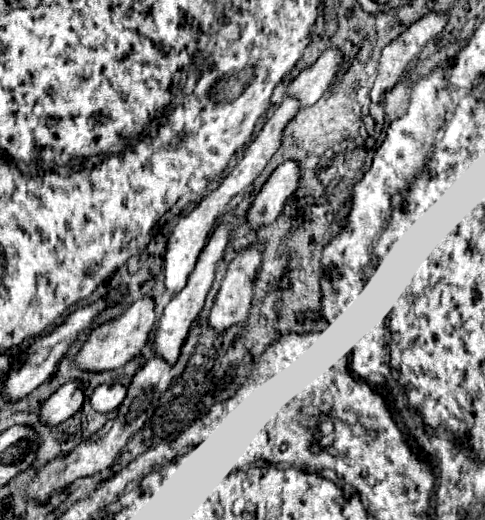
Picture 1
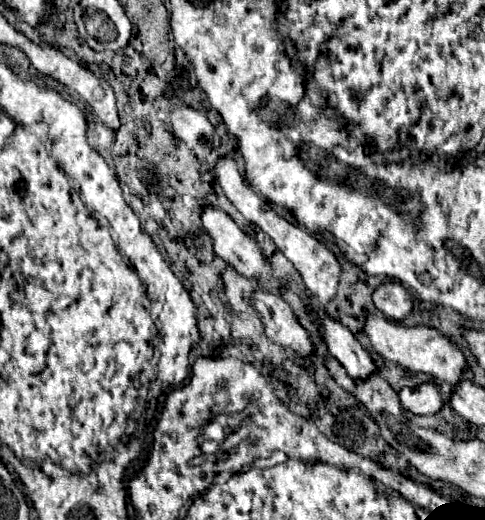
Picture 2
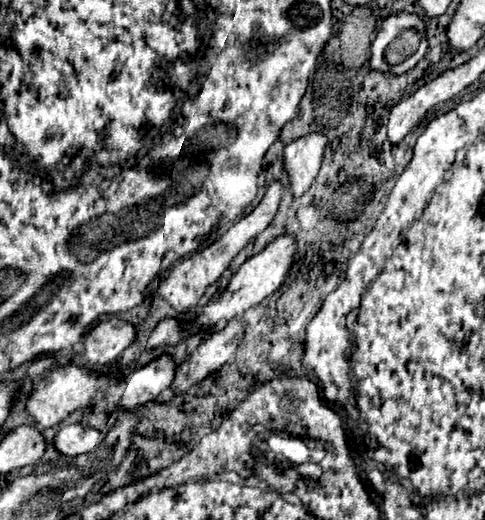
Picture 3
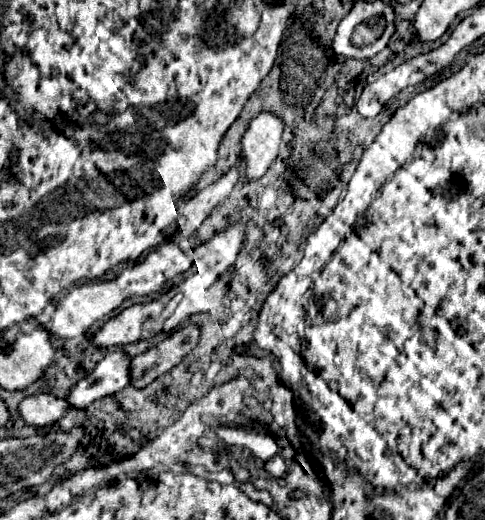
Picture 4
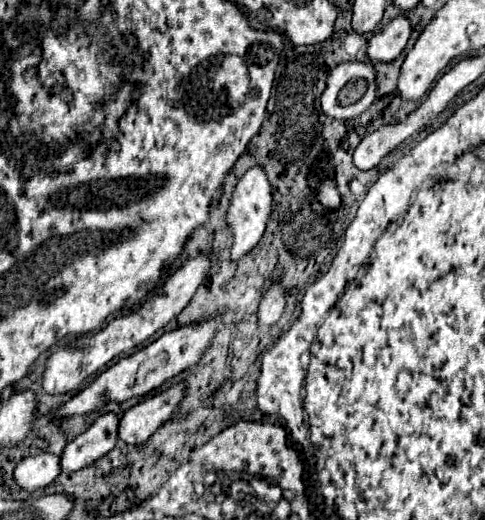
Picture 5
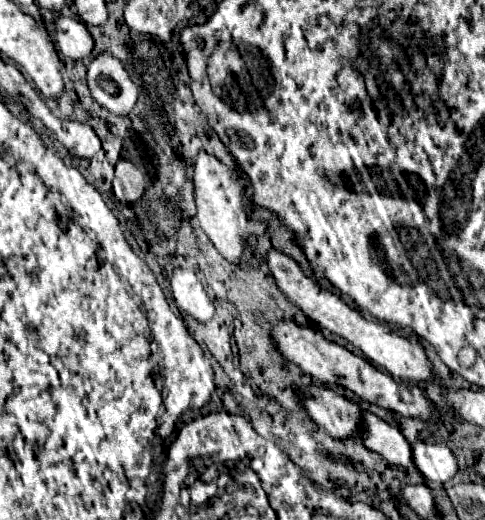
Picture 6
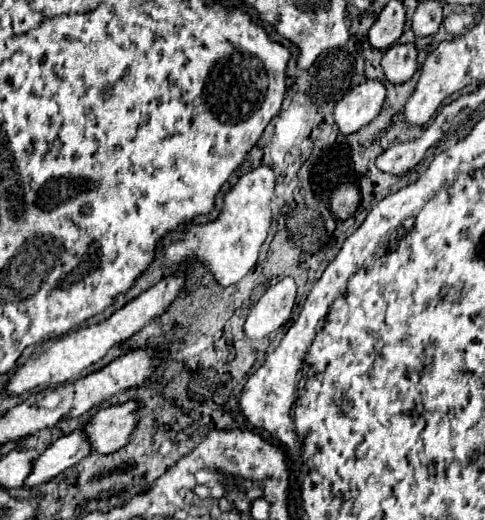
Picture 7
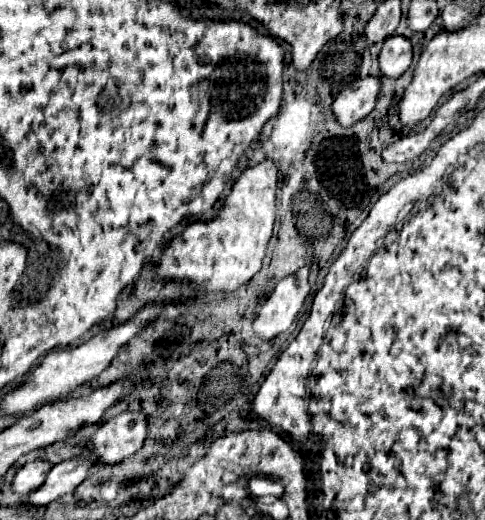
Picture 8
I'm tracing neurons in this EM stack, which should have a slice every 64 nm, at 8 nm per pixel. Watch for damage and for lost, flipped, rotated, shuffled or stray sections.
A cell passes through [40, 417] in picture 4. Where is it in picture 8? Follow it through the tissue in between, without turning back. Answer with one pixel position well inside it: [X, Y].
[31, 477]

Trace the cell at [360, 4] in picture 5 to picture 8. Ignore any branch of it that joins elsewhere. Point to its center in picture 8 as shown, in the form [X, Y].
[388, 16]

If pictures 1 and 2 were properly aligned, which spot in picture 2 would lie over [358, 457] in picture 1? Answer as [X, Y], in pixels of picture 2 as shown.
[188, 453]

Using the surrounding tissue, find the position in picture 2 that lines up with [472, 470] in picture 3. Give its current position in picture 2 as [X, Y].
[41, 460]

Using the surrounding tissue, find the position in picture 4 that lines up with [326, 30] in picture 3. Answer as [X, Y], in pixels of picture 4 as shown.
[302, 2]

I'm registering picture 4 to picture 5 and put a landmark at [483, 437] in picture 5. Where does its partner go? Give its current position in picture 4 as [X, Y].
[470, 393]

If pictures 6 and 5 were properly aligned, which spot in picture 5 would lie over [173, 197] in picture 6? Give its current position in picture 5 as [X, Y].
[283, 214]

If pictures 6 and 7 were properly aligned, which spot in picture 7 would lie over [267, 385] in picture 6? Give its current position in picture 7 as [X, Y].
[197, 390]

